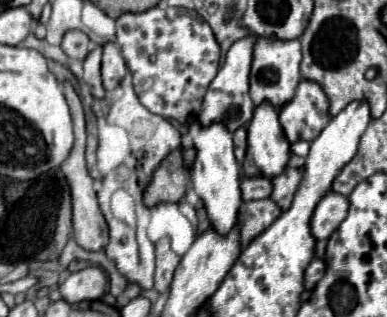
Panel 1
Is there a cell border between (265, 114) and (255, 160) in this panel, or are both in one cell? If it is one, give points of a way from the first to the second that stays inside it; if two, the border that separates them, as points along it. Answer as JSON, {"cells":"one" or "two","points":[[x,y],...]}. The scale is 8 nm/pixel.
{"cells":"one","points":[[264,137]]}

